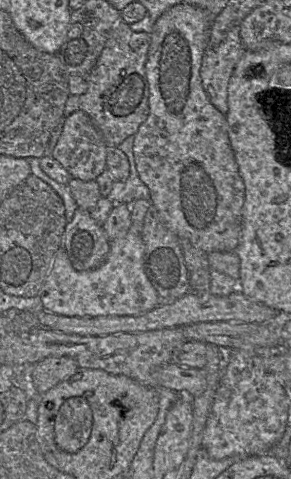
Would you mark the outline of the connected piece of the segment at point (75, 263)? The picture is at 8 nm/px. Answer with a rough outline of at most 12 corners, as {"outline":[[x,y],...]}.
{"outline":[[78,207],[62,248],[75,270],[105,262],[110,240]]}

